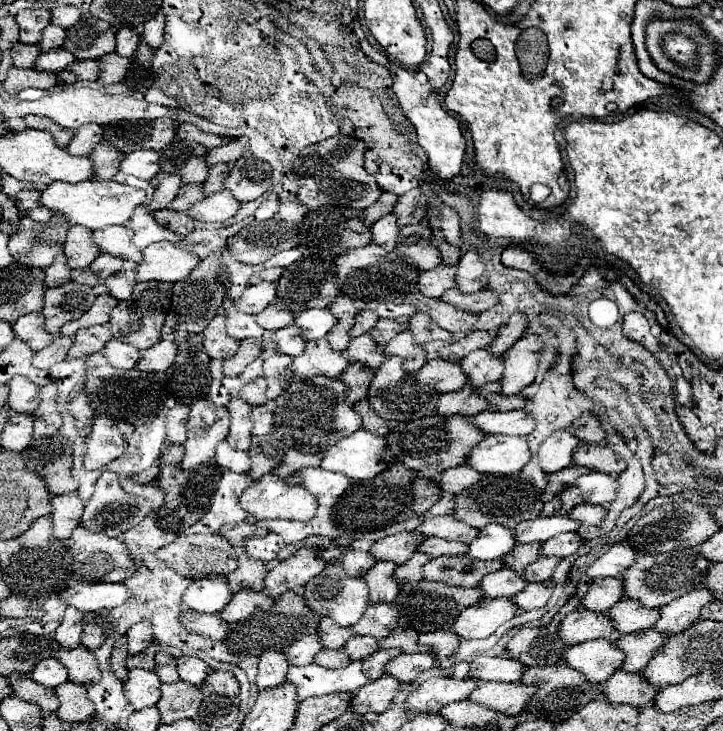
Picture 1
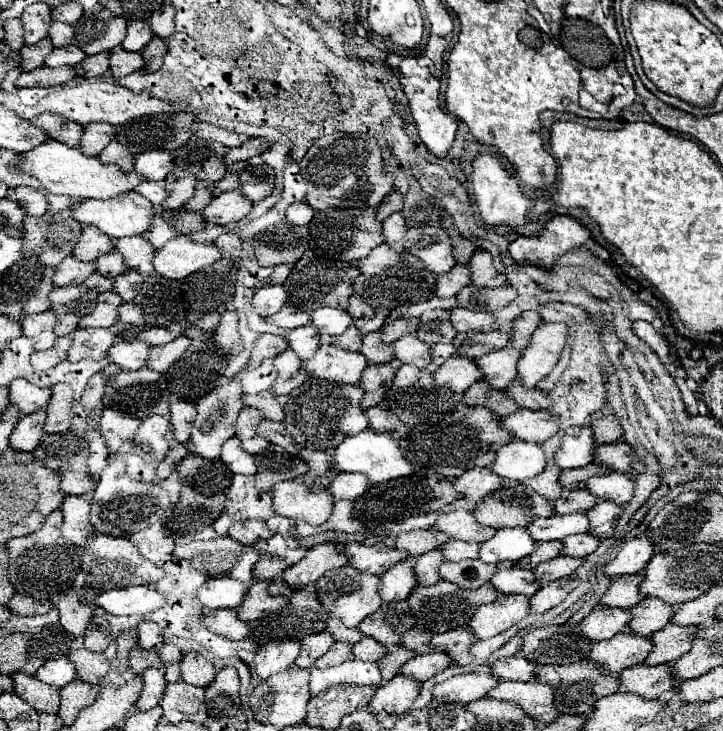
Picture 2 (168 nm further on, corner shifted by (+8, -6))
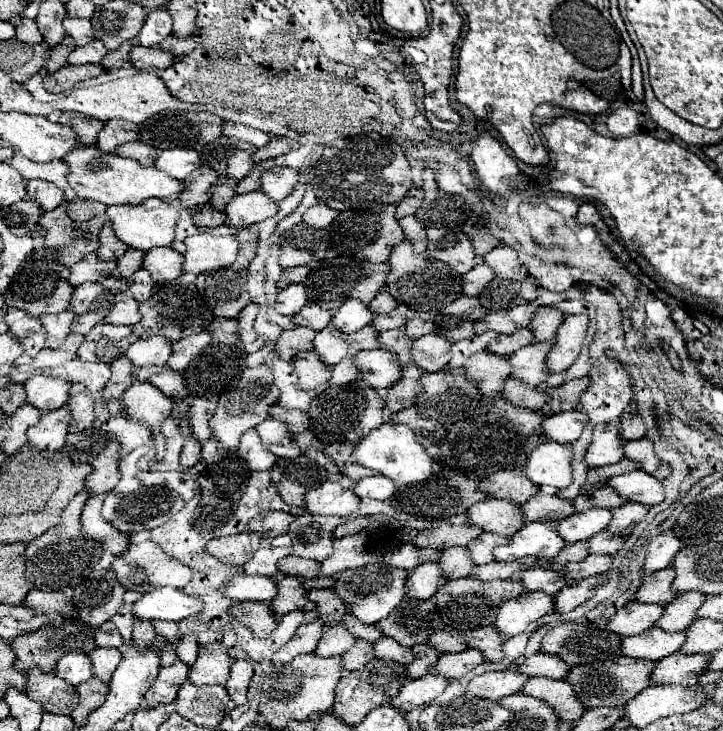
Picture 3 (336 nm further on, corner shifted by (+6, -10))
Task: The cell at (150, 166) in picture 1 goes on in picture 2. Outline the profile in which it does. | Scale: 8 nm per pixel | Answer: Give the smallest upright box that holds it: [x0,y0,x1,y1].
[134,150,174,182]

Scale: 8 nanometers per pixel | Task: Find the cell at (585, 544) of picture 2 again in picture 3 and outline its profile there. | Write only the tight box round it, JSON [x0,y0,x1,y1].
[588,530,624,554]

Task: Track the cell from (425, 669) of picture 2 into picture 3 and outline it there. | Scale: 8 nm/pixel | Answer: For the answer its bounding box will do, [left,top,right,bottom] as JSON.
[430,648,484,678]

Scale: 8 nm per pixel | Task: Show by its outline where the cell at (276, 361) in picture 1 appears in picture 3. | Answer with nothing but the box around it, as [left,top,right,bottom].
[292,352,330,390]

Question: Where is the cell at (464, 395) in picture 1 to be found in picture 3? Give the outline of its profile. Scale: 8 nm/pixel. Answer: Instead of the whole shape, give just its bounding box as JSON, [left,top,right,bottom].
[500,378,546,410]

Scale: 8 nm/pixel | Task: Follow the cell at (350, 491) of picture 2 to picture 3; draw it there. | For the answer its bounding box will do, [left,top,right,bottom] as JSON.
[350,476,398,500]

